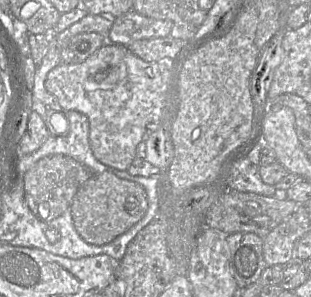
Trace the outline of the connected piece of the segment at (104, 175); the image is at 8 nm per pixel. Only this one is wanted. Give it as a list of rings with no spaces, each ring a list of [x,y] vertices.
[[[105,171],[93,175],[81,185],[69,208],[81,238],[89,244],[103,246],[127,232],[144,217],[148,210],[148,199],[140,184]]]

